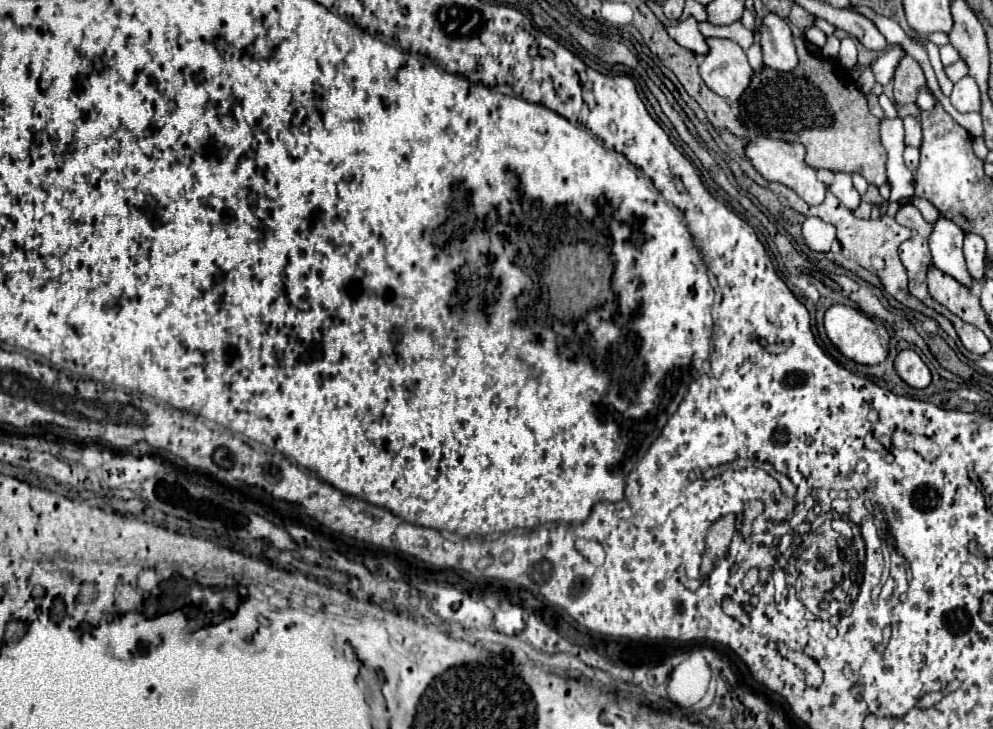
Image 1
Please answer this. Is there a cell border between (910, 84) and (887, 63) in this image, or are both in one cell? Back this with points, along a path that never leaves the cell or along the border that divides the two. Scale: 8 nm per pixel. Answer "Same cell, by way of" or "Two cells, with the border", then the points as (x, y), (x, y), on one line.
Two cells, with the border (893, 79), (894, 73), (896, 73), (896, 69), (898, 68), (900, 61), (902, 61), (902, 59), (907, 54)

